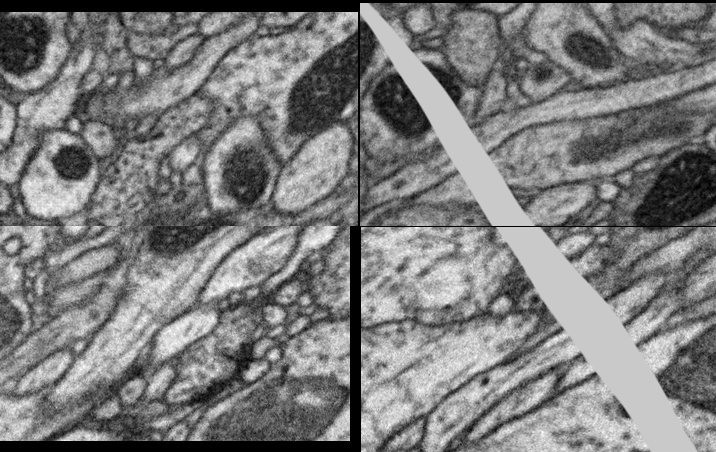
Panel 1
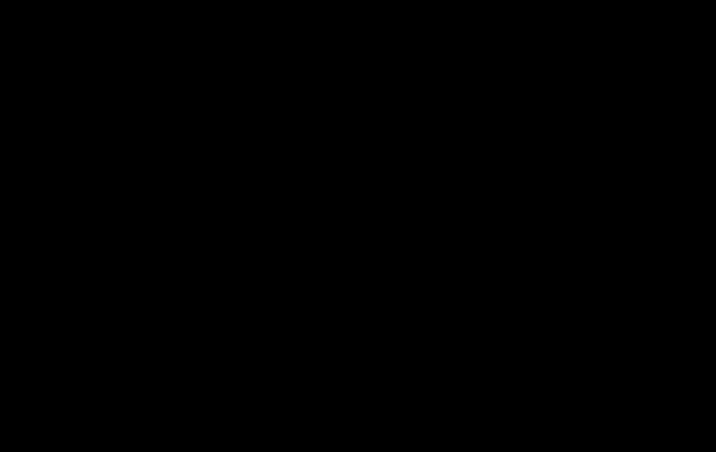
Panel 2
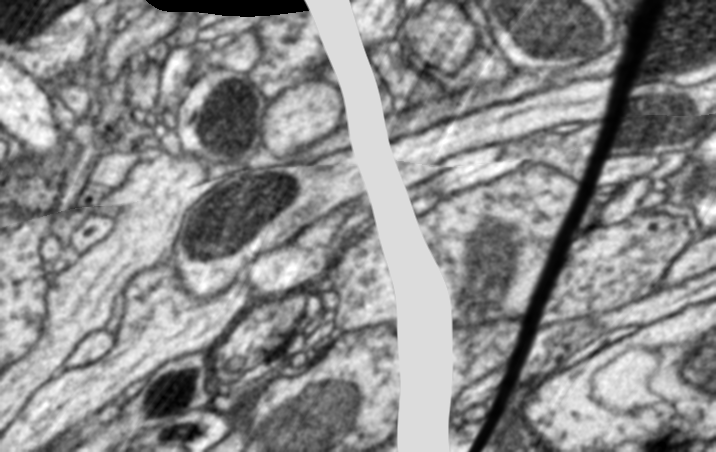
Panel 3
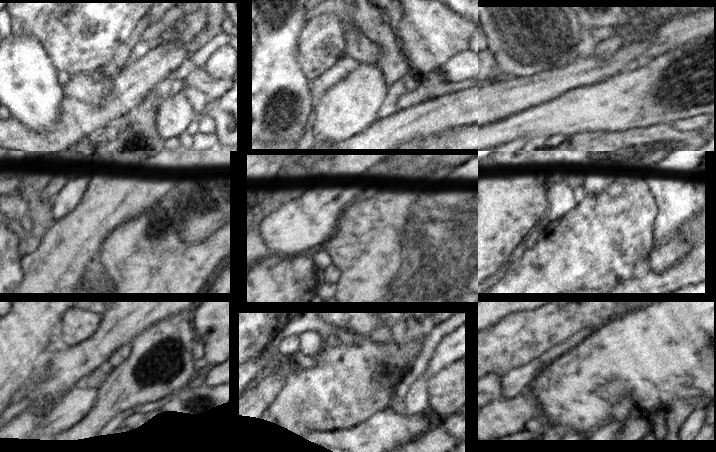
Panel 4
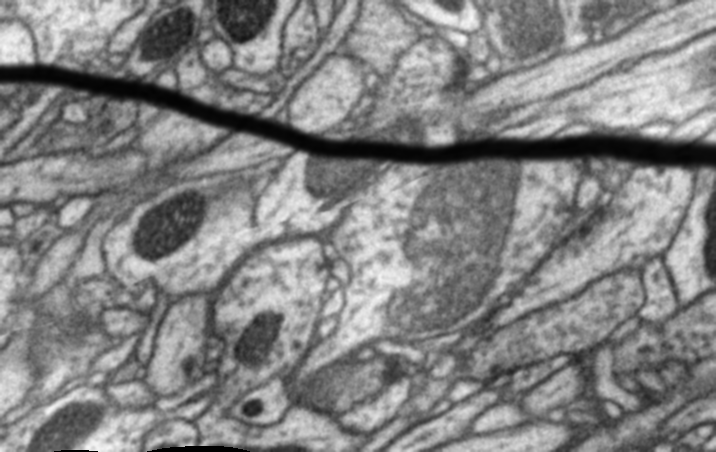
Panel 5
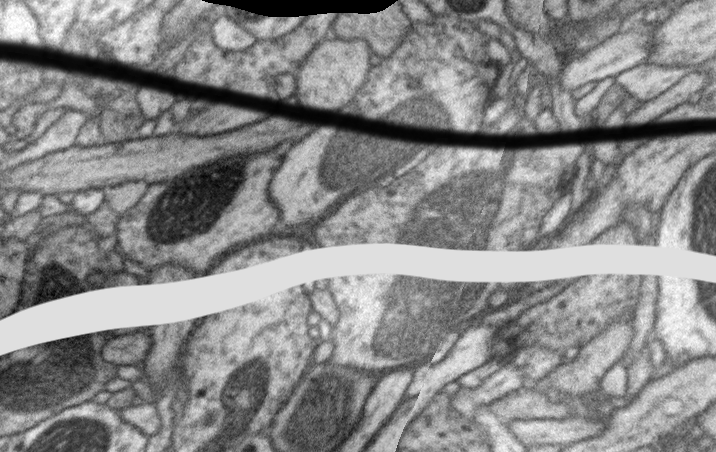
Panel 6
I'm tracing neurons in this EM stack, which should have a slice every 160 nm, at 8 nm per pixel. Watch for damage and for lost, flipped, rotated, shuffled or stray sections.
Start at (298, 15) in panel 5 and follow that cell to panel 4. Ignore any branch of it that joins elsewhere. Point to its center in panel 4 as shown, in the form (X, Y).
(323, 44)

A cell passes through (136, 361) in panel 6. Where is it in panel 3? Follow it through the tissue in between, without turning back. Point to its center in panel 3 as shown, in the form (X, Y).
(98, 344)

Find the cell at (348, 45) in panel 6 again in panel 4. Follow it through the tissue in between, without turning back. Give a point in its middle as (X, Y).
(347, 109)

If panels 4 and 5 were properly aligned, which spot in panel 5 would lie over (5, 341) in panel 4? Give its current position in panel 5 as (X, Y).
(29, 341)

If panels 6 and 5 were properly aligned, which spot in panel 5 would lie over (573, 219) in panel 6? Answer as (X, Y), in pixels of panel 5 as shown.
(585, 238)

